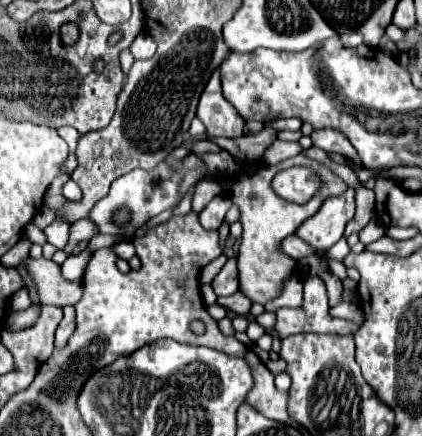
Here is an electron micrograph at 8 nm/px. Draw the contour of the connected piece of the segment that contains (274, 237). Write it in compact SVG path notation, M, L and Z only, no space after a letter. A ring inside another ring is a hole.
M298 155L292 159L284 159L278 165L258 165L258 169L254 173L248 173L248 167L240 167L238 175L234 175L230 179L230 187L228 187L228 195L232 199L232 203L240 209L240 223L242 223L242 245L237 256L239 290L250 299L250 301L258 301L258 303L266 303L270 299L274 299L280 289L284 279L288 279L294 271L296 271L296 263L294 259L286 257L280 253L280 241L292 233L296 233L296 229L312 215L316 215L324 203L324 199L328 199L330 195L342 195L348 189L348 185L336 175L332 173L326 165L308 159L306 155ZM294 165L302 165L302 167L312 167L320 173L324 187L318 195L314 195L308 203L304 205L296 205L296 203L288 203L284 201L280 195L276 195L276 191L272 189L272 179L276 173L280 173L282 169L294 167Z

